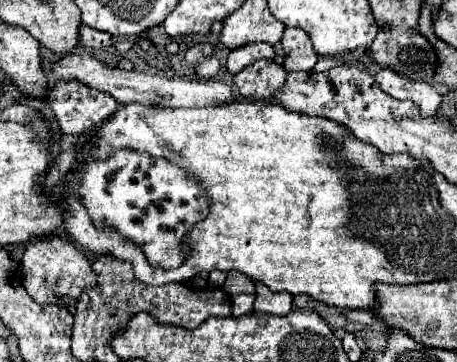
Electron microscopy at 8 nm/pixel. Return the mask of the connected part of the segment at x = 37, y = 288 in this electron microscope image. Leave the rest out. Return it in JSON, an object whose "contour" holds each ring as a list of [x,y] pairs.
{"contour":[[[48,238],[38,240],[26,246],[22,256],[22,286],[38,304],[58,302],[60,298],[78,300],[86,288],[96,286],[96,274],[92,272],[90,260],[86,258],[84,250],[74,246],[68,238]]]}

